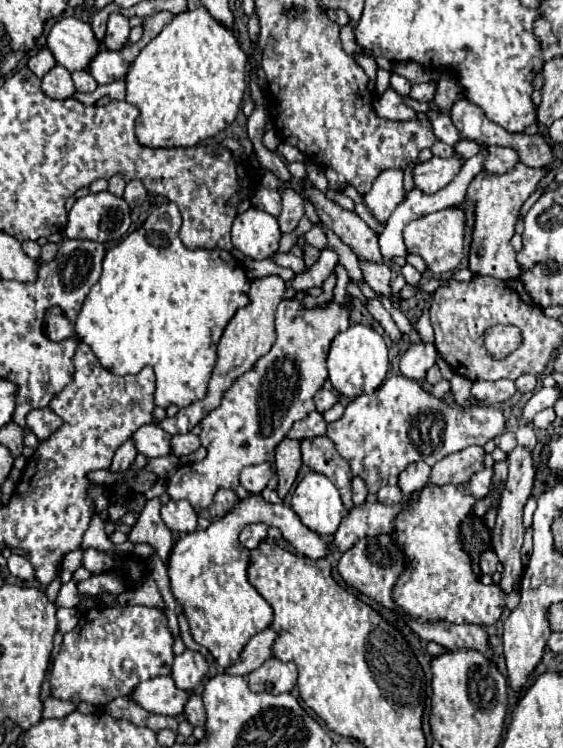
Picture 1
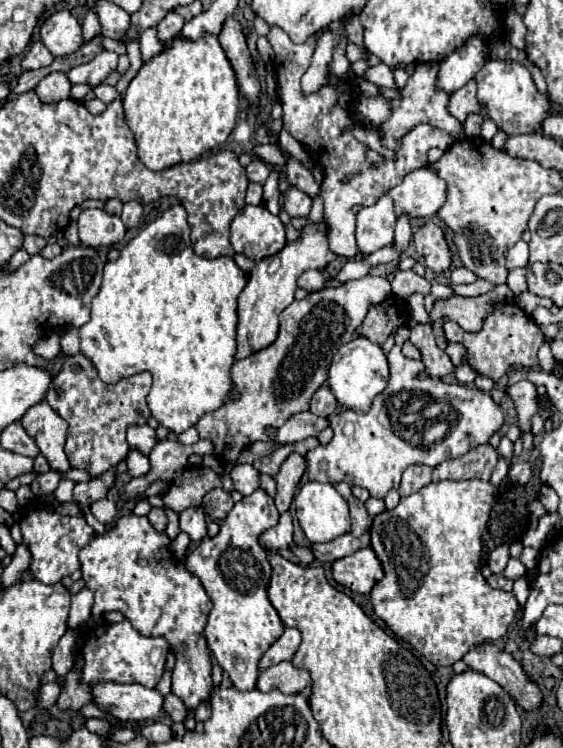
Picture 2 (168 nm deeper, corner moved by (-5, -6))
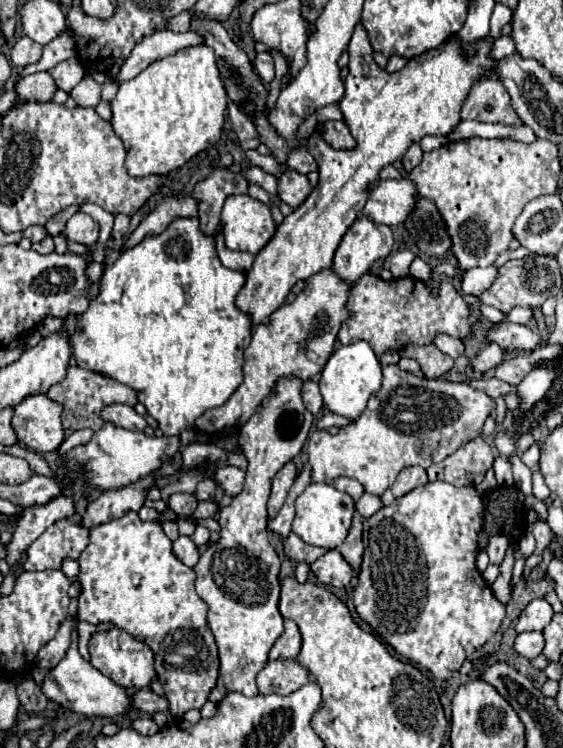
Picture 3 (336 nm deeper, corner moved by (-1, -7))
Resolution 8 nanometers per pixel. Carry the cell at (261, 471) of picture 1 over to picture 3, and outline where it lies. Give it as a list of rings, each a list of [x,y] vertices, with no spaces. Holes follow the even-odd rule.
[[[223,466],[223,468],[217,468],[217,472],[215,472],[215,480],[223,486],[225,494],[229,494],[229,496],[237,496],[237,494],[243,490],[245,472],[239,470],[237,466]]]

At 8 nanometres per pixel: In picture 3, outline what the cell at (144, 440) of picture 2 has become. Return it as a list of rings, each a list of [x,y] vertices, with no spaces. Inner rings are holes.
[[[111,404],[103,410],[103,418],[121,426],[121,428],[127,428],[127,430],[135,430],[135,432],[143,432],[147,428],[147,422],[143,416],[139,416],[131,406],[125,406],[125,404]]]

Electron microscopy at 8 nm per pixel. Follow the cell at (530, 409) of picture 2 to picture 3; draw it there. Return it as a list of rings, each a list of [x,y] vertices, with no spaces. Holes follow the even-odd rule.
[[[481,378],[481,380],[471,380],[469,382],[471,386],[475,386],[477,390],[483,390],[487,396],[491,396],[491,398],[501,398],[501,396],[505,396],[505,394],[509,394],[509,392],[515,392],[517,394],[517,388],[515,386],[511,386],[511,384],[507,384],[507,382],[503,382],[503,380],[497,380],[497,378]]]

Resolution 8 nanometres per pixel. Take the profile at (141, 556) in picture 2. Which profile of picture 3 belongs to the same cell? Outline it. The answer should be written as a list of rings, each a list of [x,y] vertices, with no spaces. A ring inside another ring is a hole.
[[[125,512],[121,518],[91,528],[91,542],[79,556],[79,620],[99,624],[113,622],[117,628],[143,640],[155,654],[155,672],[163,682],[169,700],[169,712],[181,720],[187,710],[201,708],[219,676],[219,660],[215,638],[207,626],[209,606],[195,592],[195,572],[173,554],[171,540],[159,522],[143,522],[137,512]]]

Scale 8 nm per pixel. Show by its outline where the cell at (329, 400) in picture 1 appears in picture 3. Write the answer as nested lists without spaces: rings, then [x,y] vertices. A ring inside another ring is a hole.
[[[309,380],[303,384],[303,390],[301,390],[301,396],[303,396],[303,404],[305,408],[311,412],[311,414],[319,414],[321,408],[323,408],[323,396],[319,392],[319,384]]]

